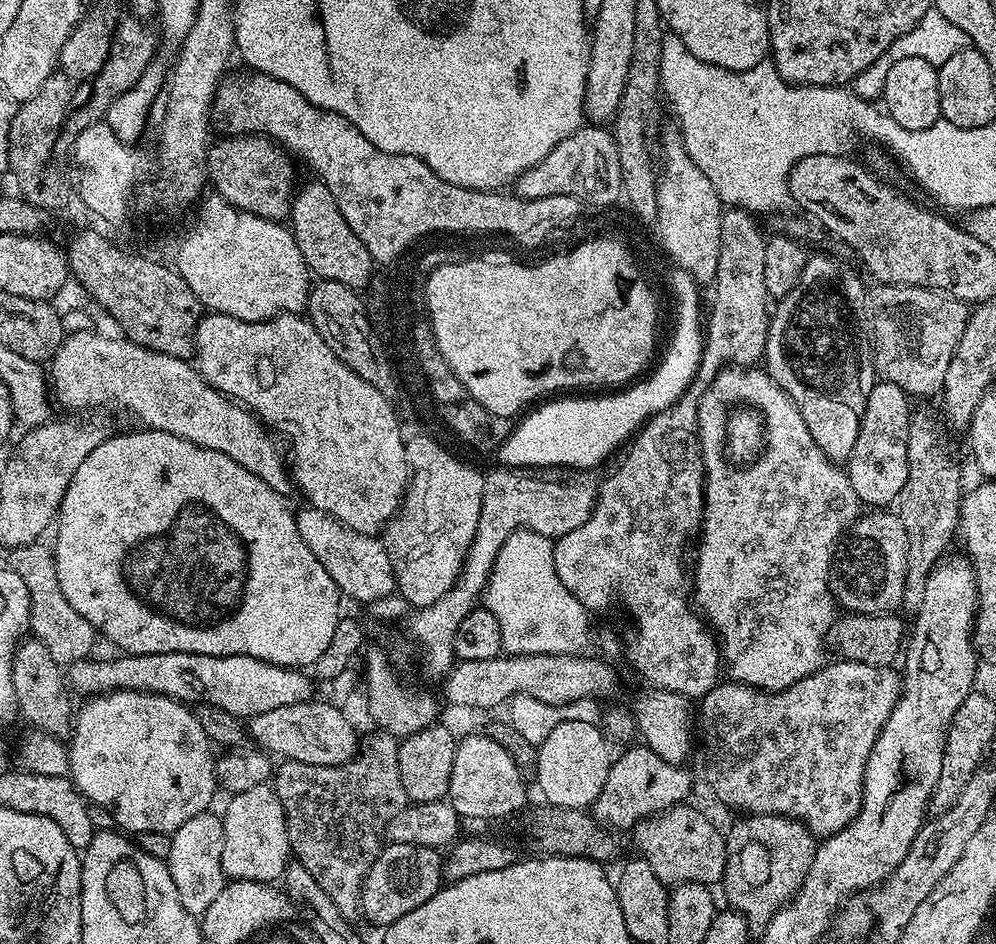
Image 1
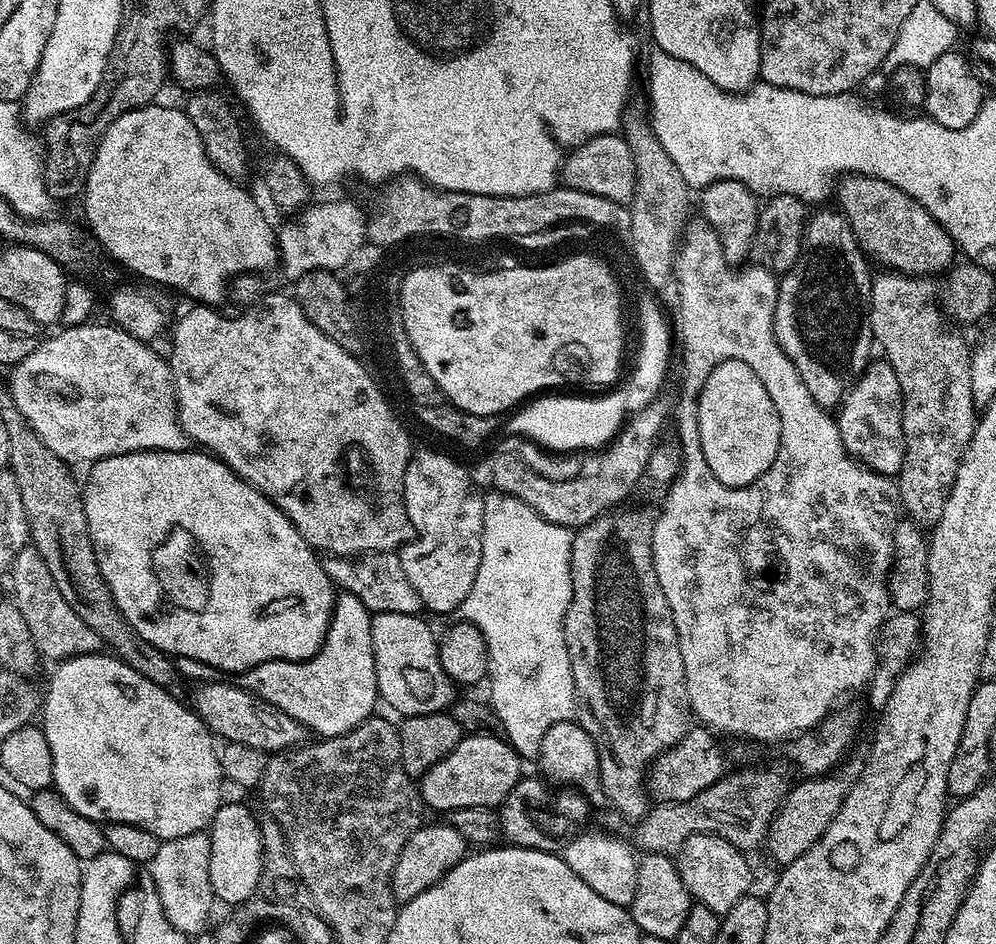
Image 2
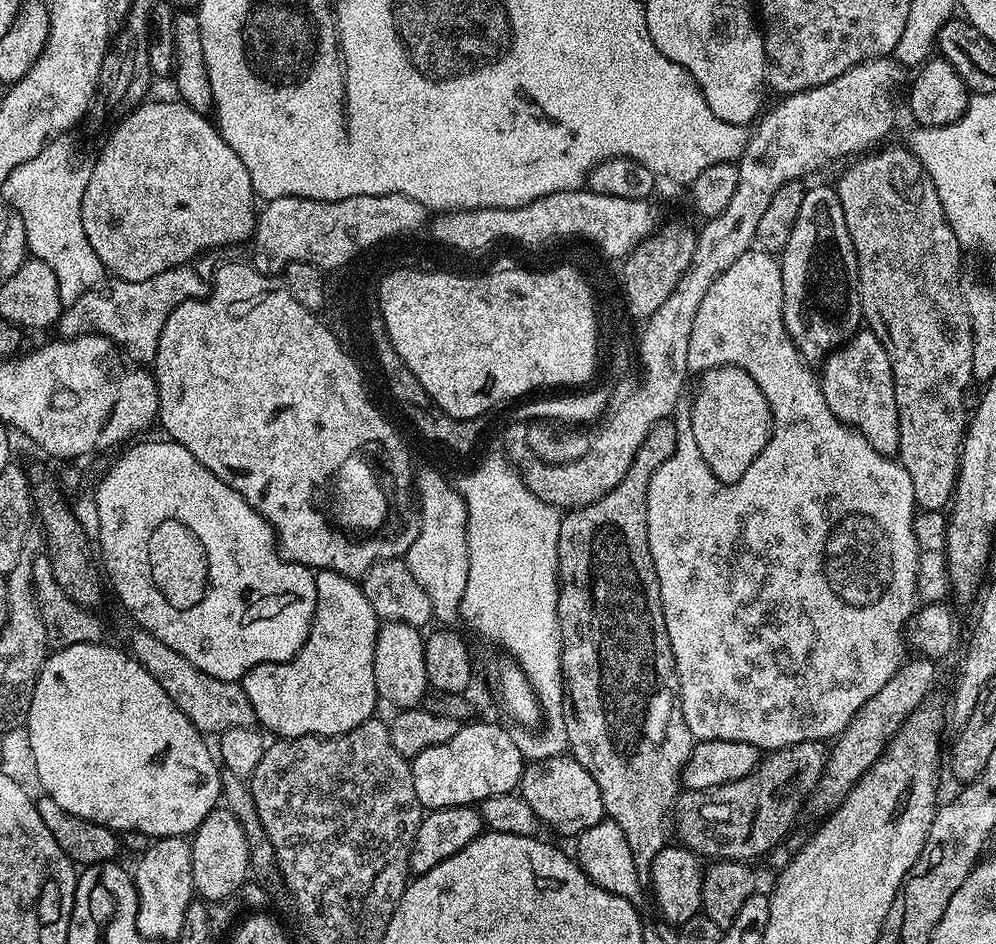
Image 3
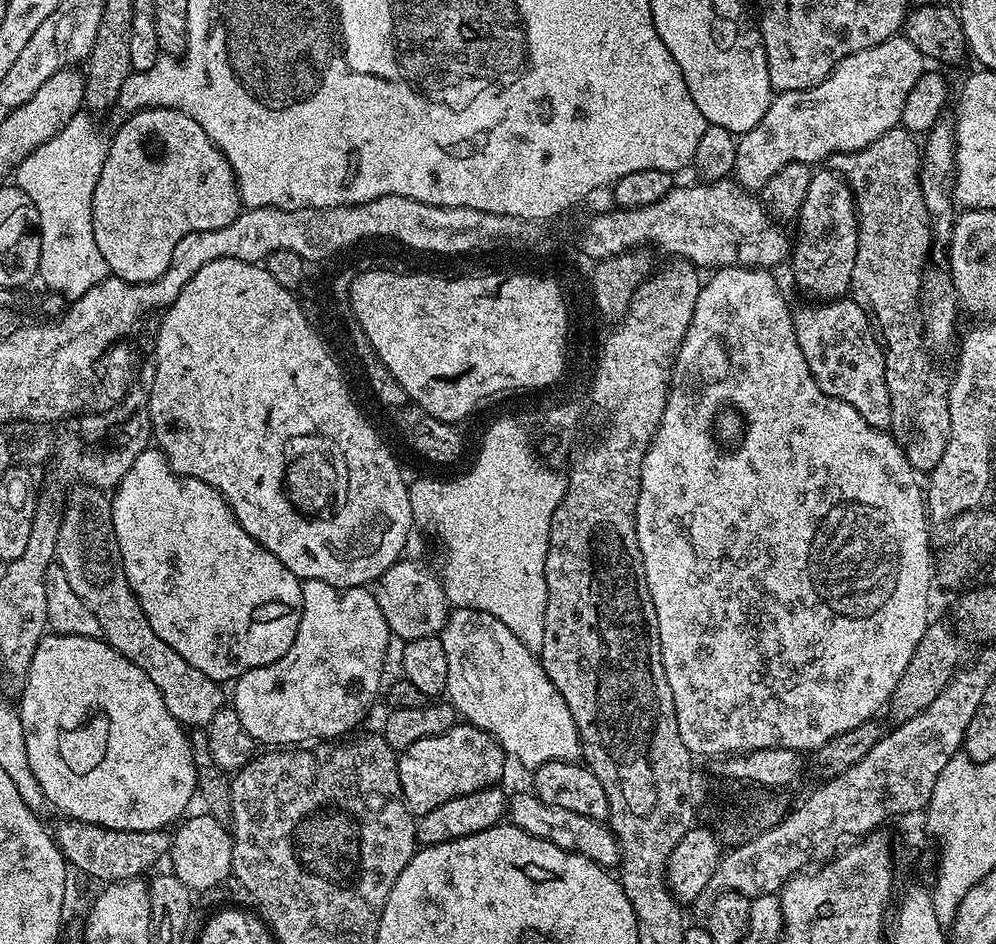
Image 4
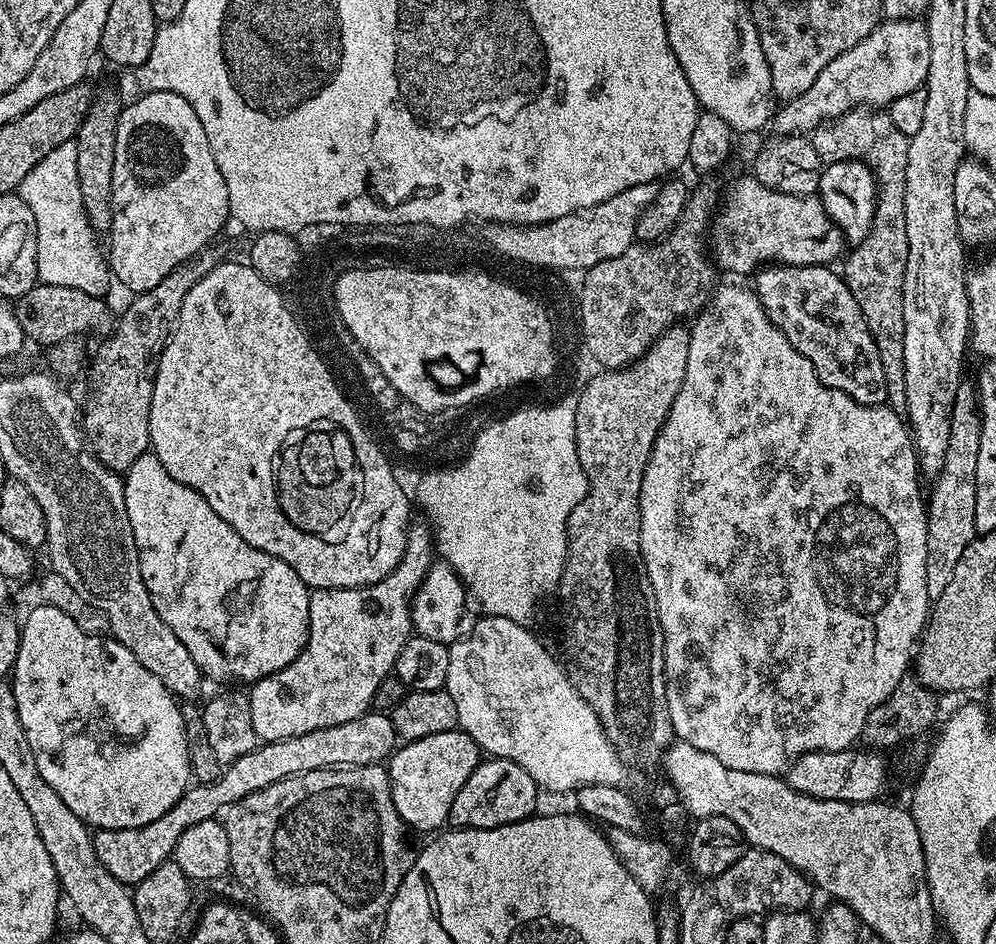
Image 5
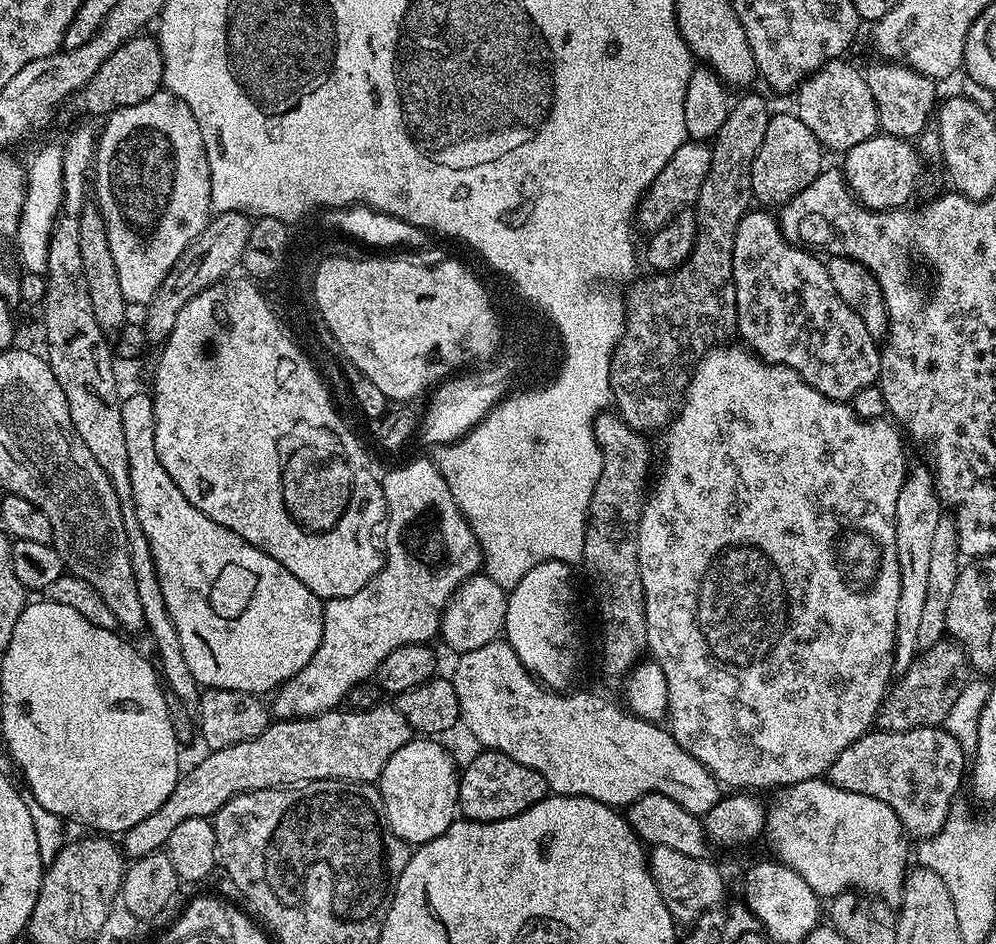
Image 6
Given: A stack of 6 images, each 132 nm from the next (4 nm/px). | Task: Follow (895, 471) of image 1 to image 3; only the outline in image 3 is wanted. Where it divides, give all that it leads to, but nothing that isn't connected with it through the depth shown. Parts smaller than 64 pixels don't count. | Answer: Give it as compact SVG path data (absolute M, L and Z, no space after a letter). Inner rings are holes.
M858 330L854 335L839 348L833 348L823 361L824 373L819 373L820 389L826 398L826 406L843 424L862 434L874 450L883 456L895 457L900 450L900 431L898 430L898 406L894 394L894 374L890 366L890 358L882 346L882 342L876 335L867 330Z

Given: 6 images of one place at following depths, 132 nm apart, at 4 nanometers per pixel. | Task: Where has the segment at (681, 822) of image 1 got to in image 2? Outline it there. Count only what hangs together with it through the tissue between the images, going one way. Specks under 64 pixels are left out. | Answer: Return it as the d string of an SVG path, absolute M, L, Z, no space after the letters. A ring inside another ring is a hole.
M699 832L684 840L684 845L675 857L676 869L680 871L682 882L695 903L706 906L717 914L723 914L733 908L743 896L749 895L751 888L748 887L752 884L752 868L744 856L747 855L730 842L726 842L726 838L716 836L712 832Z

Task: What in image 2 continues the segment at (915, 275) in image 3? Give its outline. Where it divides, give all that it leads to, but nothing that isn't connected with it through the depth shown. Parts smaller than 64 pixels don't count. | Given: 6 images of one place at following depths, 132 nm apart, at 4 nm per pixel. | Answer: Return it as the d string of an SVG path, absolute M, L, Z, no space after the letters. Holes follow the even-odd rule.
M891 270L885 271L883 273L885 276L877 275L875 279L872 281L872 293L870 294L870 302L868 303L868 317L870 318L870 326L872 327L872 338L873 341L877 345L880 344L884 347L884 352L882 352L883 359L887 360L889 366L894 370L894 374L898 374L898 386L902 386L902 434L904 435L904 461L902 462L902 466L900 467L900 471L898 473L898 481L900 480L900 500L899 503L902 505L904 503L904 508L906 511L907 519L911 520L913 524L918 524L921 526L934 526L938 522L938 518L942 518L942 506L946 506L946 498L950 494L950 490L954 486L954 478L958 474L958 466L960 465L960 459L964 456L965 450L968 449L968 443L972 440L972 435L974 434L974 430L976 429L976 421L978 419L978 405L974 402L974 398L972 397L972 391L970 390L970 366L972 365L972 352L970 351L970 344L968 348L968 344L963 340L962 337L959 336L956 332L951 332L950 329L944 325L944 319L946 319L945 313L942 311L941 305L938 303L937 297L934 295L934 288L932 292L931 283L925 282L923 279L914 277L914 276L905 276L899 272L893 272Z

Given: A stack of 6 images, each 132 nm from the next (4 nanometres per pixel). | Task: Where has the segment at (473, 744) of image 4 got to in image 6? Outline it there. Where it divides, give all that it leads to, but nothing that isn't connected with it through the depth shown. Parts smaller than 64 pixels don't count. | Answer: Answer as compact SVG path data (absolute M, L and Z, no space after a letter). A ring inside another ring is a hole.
M413 738L408 740L406 746L402 746L402 750L396 751L391 756L390 762L386 762L378 781L380 797L384 803L383 823L391 835L403 840L409 846L419 846L438 838L458 819L460 772L458 771L458 764L456 768L451 754L439 744L440 742L436 738Z

